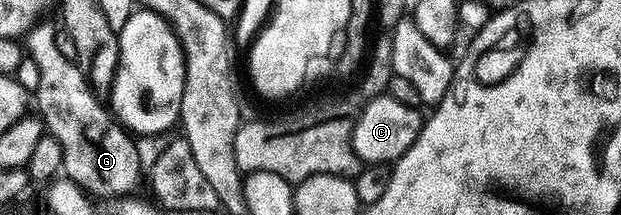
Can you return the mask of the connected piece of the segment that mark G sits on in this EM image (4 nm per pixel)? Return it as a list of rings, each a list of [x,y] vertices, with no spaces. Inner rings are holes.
[[[41,20],[26,35],[26,54],[38,64],[38,88],[34,92],[34,106],[44,121],[47,133],[62,144],[63,173],[68,182],[78,184],[93,199],[123,199],[131,195],[140,182],[142,167],[138,160],[136,138],[116,121],[111,109],[96,99],[88,87],[81,67],[62,56],[56,39],[57,27]]]

